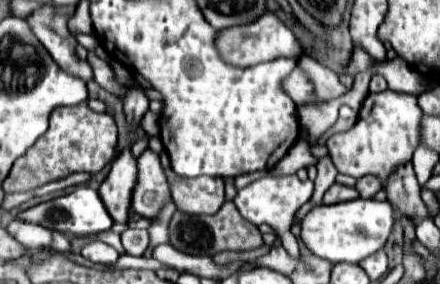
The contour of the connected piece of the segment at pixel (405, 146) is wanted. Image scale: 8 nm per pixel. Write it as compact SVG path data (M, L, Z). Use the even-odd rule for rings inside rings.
M390 88L384 92L368 94L362 110L358 114L356 124L346 130L338 132L338 138L332 136L328 140L328 148L338 166L340 174L348 174L354 178L372 174L378 176L382 186L386 186L390 174L412 160L416 146L420 144L420 120L424 112L418 106L418 96L406 92L392 92Z

